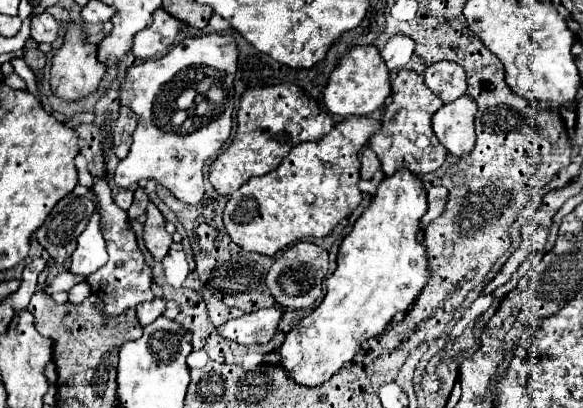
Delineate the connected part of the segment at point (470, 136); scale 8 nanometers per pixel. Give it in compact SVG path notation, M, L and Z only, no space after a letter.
M463 95L457 101L443 105L433 115L433 131L439 143L449 151L449 155L465 157L475 147L473 119L477 113L477 103Z

